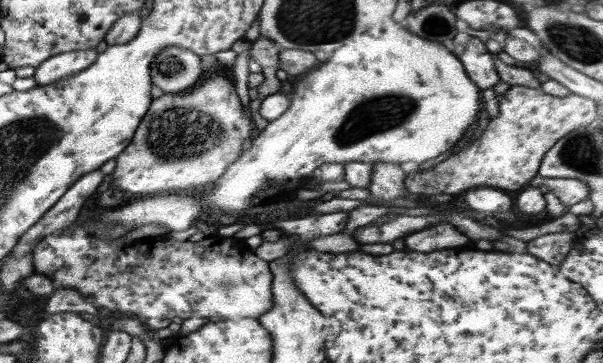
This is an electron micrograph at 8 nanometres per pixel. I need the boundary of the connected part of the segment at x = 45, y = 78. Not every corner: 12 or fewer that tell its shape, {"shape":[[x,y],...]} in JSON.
{"shape":[[97,48],[61,53],[34,72],[40,86],[91,66]]}

